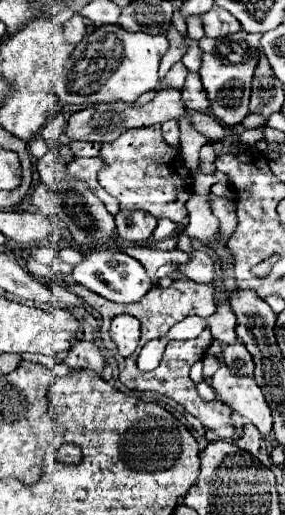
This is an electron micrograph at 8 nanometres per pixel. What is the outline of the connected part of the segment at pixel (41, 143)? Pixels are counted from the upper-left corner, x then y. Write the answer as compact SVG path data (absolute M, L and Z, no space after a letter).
M33 137L29 141L29 153L35 157L35 159L41 159L45 153L47 153L47 143L43 137Z

